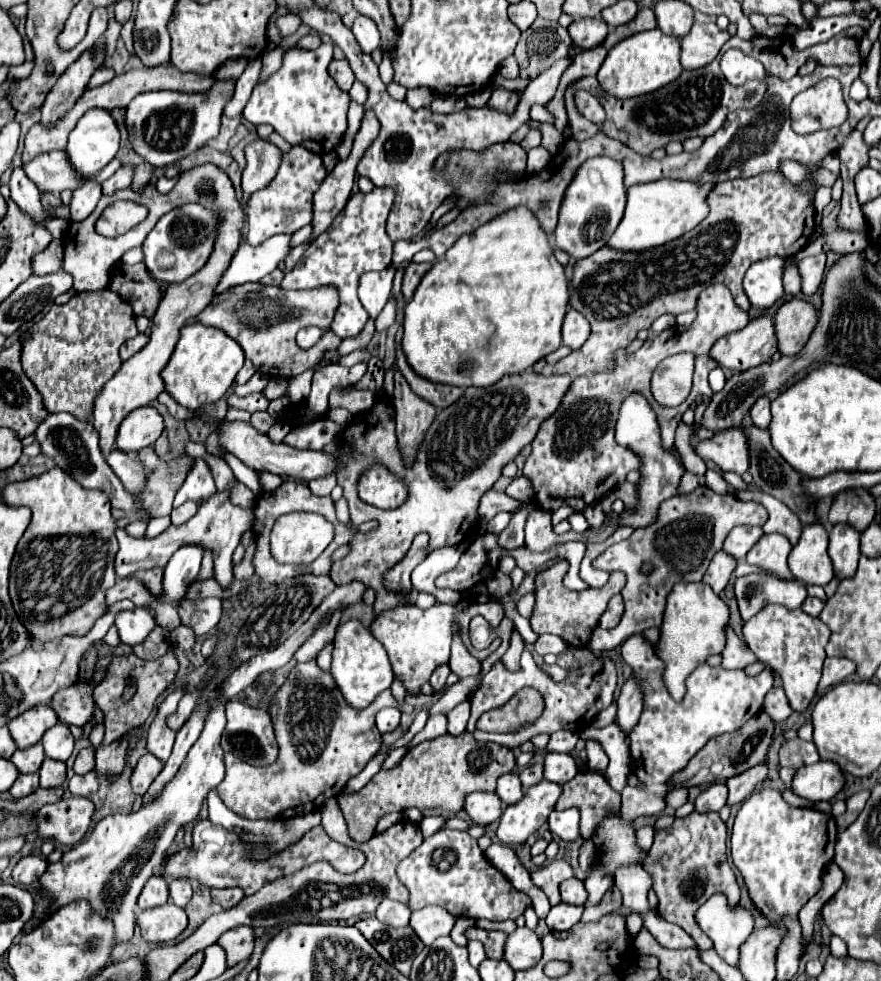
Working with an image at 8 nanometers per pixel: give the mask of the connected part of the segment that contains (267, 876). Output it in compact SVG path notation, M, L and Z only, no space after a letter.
M197 819L193 825L193 845L185 847L177 853L165 855L163 859L163 869L161 875L165 881L173 881L173 879L197 879L199 883L207 885L207 887L243 887L245 895L251 895L253 891L259 891L263 885L291 875L307 865L313 865L317 861L329 861L333 869L337 869L339 873L355 873L363 863L365 863L365 855L359 849L351 849L345 847L337 841L333 841L331 837L327 837L323 827L313 827L309 829L299 841L291 843L289 847L285 847L283 851L279 851L277 855L265 857L265 859L255 859L251 857L251 845L247 845L245 841L239 839L237 833L221 827L221 825L213 825L207 819Z

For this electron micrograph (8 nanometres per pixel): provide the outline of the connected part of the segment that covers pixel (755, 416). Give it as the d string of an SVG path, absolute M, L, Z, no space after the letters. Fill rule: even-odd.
M759 397L759 401L751 407L751 419L753 419L753 425L757 425L759 429L769 427L771 409L769 409L769 399L767 397Z

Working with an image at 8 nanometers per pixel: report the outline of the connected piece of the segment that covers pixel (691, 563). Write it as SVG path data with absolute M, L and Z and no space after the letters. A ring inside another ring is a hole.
M697 487L687 495L675 495L665 499L659 505L657 519L641 529L635 529L633 535L625 541L619 541L605 549L599 557L593 559L595 569L603 571L623 571L627 583L621 591L625 601L625 613L621 623L609 631L593 631L587 649L591 651L611 651L619 647L627 637L641 633L649 627L659 627L663 621L665 597L679 581L701 581L709 561L717 551L721 551L727 533L737 525L759 525L767 521L767 509L755 501L741 501L735 495L717 495L709 487ZM651 563L651 573L643 573L641 567Z

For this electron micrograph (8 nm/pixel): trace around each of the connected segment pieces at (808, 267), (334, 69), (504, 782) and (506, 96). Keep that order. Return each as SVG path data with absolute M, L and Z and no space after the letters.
M819 253L813 257L805 257L799 261L799 273L803 277L803 293L813 295L821 281L823 281L823 271L826 267L826 253Z
M341 59L341 61L333 61L329 65L329 73L331 77L337 81L337 85L343 89L343 91L349 91L353 81L355 81L355 75L351 73L351 67L349 67L349 61L347 59Z
M513 771L513 773L507 773L507 775L501 775L499 781L497 781L497 791L499 799L505 803L505 805L511 805L511 803L517 803L523 795L523 787L521 787L521 781L519 781L519 775Z
M503 88L495 89L492 92L491 99L487 103L487 107L499 111L499 113L515 113L515 107L519 103L519 95L516 91L507 91Z

